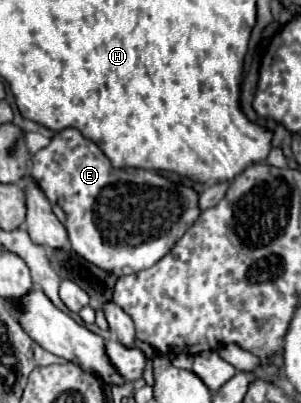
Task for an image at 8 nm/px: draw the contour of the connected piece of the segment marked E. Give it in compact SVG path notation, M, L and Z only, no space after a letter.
M77 129L59 131L47 147L33 155L31 177L67 215L71 249L113 275L131 275L155 265L199 217L197 193L171 183L161 173L115 169L105 153Z

